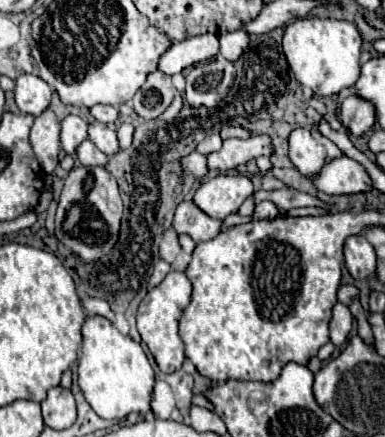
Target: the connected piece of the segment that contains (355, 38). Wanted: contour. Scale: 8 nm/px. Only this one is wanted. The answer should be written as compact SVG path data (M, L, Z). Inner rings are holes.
M300 18L294 24L286 26L284 30L284 40L282 48L286 54L286 60L290 64L290 70L294 72L296 80L304 86L310 88L318 96L338 96L346 88L354 88L358 74L360 74L360 48L362 48L362 38L354 22L348 20L334 20L334 18Z

